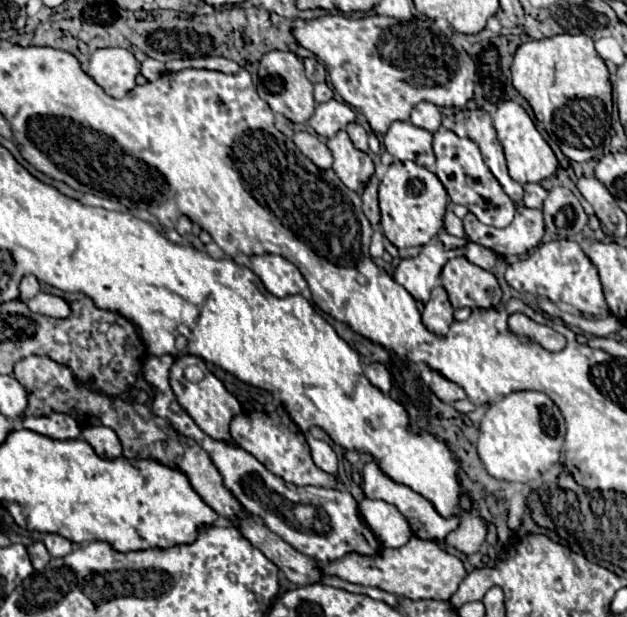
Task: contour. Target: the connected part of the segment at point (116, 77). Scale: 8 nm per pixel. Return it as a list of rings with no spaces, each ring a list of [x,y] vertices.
[[[96,49],[90,55],[88,75],[116,99],[136,87],[138,71],[136,57],[126,49]]]

